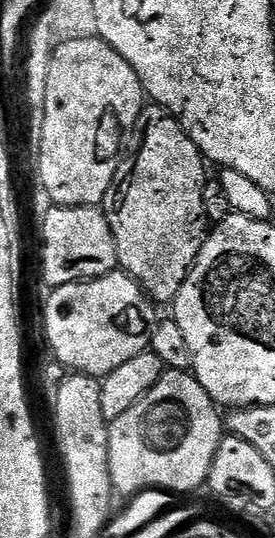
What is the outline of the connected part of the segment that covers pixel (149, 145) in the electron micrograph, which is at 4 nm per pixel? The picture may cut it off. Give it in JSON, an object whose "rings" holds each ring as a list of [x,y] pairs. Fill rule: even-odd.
{"rings":[[[153,103],[142,108],[135,133],[137,146],[117,169],[103,212],[115,235],[118,266],[134,277],[154,302],[169,303],[193,270],[207,236],[203,207],[207,162],[162,105]]]}

